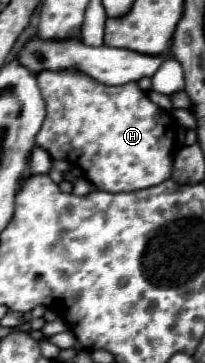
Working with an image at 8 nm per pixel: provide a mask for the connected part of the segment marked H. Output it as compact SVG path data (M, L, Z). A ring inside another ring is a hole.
M73 68L41 70L37 72L37 82L47 104L47 116L37 134L37 146L47 150L53 160L65 160L83 170L85 178L103 192L135 192L171 178L177 124L165 110L149 100L147 92L143 92L137 82L107 86Z

